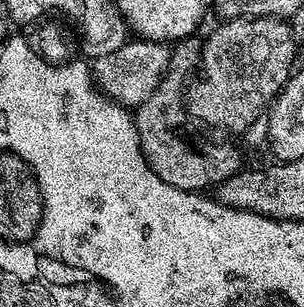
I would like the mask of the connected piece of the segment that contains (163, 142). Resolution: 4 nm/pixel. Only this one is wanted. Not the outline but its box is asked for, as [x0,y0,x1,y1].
[133,35,244,193]

